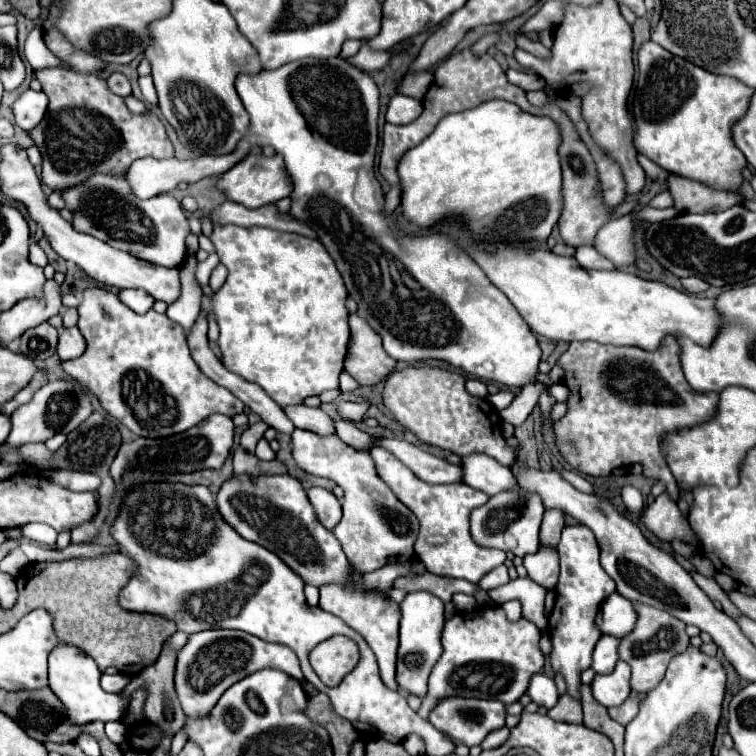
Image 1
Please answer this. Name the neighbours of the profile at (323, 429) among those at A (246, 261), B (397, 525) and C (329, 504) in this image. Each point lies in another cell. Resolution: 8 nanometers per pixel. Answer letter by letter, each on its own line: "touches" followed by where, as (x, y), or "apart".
A: touches (293, 405)
B: touches (315, 433)
C: apart

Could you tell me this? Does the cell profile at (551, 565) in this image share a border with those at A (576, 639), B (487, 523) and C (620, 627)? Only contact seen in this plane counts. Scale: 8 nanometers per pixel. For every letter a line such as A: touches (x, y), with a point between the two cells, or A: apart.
A: touches (559, 568)
B: touches (532, 552)
C: apart

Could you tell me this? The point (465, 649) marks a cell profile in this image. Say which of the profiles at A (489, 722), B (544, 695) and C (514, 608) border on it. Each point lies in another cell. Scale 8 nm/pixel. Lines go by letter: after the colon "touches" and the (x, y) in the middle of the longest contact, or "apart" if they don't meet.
A: touches (465, 697)
B: touches (530, 680)
C: touches (506, 616)

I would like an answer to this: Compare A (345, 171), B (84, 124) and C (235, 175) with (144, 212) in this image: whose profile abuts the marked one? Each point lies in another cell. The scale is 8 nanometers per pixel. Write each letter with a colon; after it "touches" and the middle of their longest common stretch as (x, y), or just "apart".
A: touches (137, 195)
B: touches (91, 175)
C: apart

